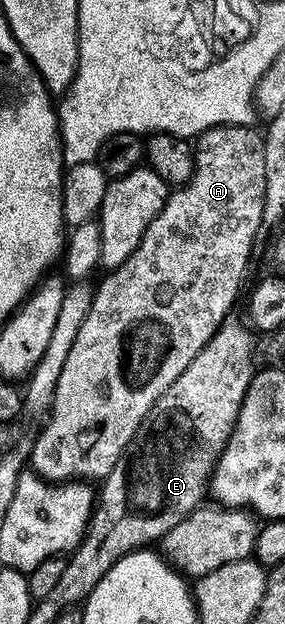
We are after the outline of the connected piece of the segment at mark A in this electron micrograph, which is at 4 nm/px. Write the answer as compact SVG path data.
M219 124L219 125L218 125L218 127L216 127L216 128L207 128L207 129L206 129L206 131L204 131L204 132L202 132L202 133L200 133L200 135L199 135L199 137L198 137L198 139L197 139L197 140L196 140L196 141L195 141L195 144L194 144L194 151L195 151L195 153L196 153L196 161L195 161L195 162L194 162L194 174L193 174L193 175L192 175L192 177L191 177L191 178L190 178L190 182L189 182L189 183L188 183L188 184L186 184L186 185L184 185L184 187L182 187L182 188L177 188L177 189L175 189L175 190L172 190L172 191L169 191L169 193L168 193L168 201L167 201L167 202L166 202L166 206L162 206L162 210L161 210L161 211L160 211L160 212L159 212L159 213L158 213L158 214L157 214L157 215L156 215L156 217L155 217L155 218L154 218L154 222L150 222L150 226L146 226L146 234L142 234L142 242L138 242L138 250L134 250L134 254L130 254L130 258L126 258L126 262L122 262L122 266L118 266L118 267L117 267L117 268L113 268L113 269L111 269L111 271L109 271L109 272L108 272L108 273L107 273L107 275L108 275L108 277L106 277L106 278L105 278L105 280L104 280L104 281L102 281L102 282L101 282L101 284L100 284L100 285L99 285L99 284L98 284L98 283L97 283L97 284L96 284L96 285L95 285L95 288L94 288L94 291L93 291L93 293L92 293L92 305L91 305L91 306L90 306L90 314L86 314L86 322L82 322L82 326L81 326L81 328L79 328L79 329L78 329L78 338L74 338L74 346L70 346L70 355L68 355L68 357L66 357L66 363L65 363L65 364L63 364L63 365L62 365L62 374L58 374L58 386L57 386L57 387L56 387L56 389L55 389L55 390L54 390L54 398L53 398L53 399L52 399L52 406L51 406L51 409L50 409L50 413L49 413L49 414L48 414L48 415L47 415L47 418L46 418L46 421L47 421L47 420L48 420L48 422L47 422L47 423L46 423L46 424L45 424L45 426L44 426L44 430L43 430L43 431L42 431L42 432L41 432L41 434L40 434L40 437L38 437L38 438L37 438L37 440L36 440L36 441L34 441L34 442L33 442L33 444L32 444L32 452L31 452L31 448L30 448L30 468L31 468L31 471L33 471L33 472L36 472L36 473L37 473L37 474L38 474L38 475L40 475L40 476L41 476L41 478L42 478L42 479L44 479L44 480L50 480L50 481L52 481L52 483L54 483L54 484L63 484L63 483L65 483L65 482L100 482L100 481L103 481L103 479L104 479L104 477L106 477L106 476L108 476L108 475L109 475L109 474L110 474L110 470L114 470L114 466L115 466L115 465L116 465L116 464L117 464L117 462L118 462L118 461L119 461L119 460L120 460L120 459L121 459L121 458L123 458L123 457L124 457L124 454L125 454L125 452L127 452L127 450L128 450L128 447L129 447L129 446L130 446L130 442L131 442L131 441L132 441L132 440L133 440L133 438L134 438L134 437L136 437L136 431L138 431L138 429L139 429L139 428L140 428L140 427L141 427L141 426L142 426L142 422L143 422L143 421L144 421L144 419L145 419L145 418L146 418L146 414L150 414L150 410L151 410L151 409L152 409L152 407L153 407L153 406L154 406L154 402L158 402L158 398L162 398L162 394L166 394L166 390L170 390L170 386L174 386L174 378L178 378L178 377L180 377L180 375L181 375L181 374L182 374L182 370L186 370L186 366L190 366L190 362L194 362L194 358L198 358L198 354L199 354L199 353L200 353L200 352L201 352L201 351L202 351L202 349L204 349L204 347L205 347L205 346L206 346L206 342L210 342L210 338L214 338L214 334L215 334L215 333L216 333L216 332L217 332L217 330L219 330L219 329L220 329L220 327L222 327L222 325L223 325L223 324L224 324L224 321L225 321L225 320L227 320L227 319L229 319L229 316L230 316L230 313L231 313L231 312L228 312L228 311L230 311L230 310L231 310L231 308L232 308L232 307L234 307L234 306L235 306L235 304L236 304L236 299L238 299L238 298L239 298L239 296L240 296L240 287L242 287L242 286L243 286L243 284L244 284L244 275L246 275L246 274L247 274L247 272L248 272L248 263L250 263L250 262L251 262L251 260L252 260L252 247L254 247L254 246L255 246L255 244L256 244L256 235L258 235L258 234L259 234L259 235L261 235L261 232L262 232L262 229L261 229L261 224L262 224L262 222L263 222L263 202L264 202L264 199L265 199L265 198L266 198L266 175L265 175L265 155L264 155L264 154L263 154L263 146L264 146L264 137L263 137L263 135L261 135L261 133L260 133L260 132L259 132L259 131L258 131L258 132L257 132L257 133L256 133L256 132L255 132L255 130L254 130L254 129L255 129L255 127L252 127L252 126L245 126L245 125L243 125L243 124Z

